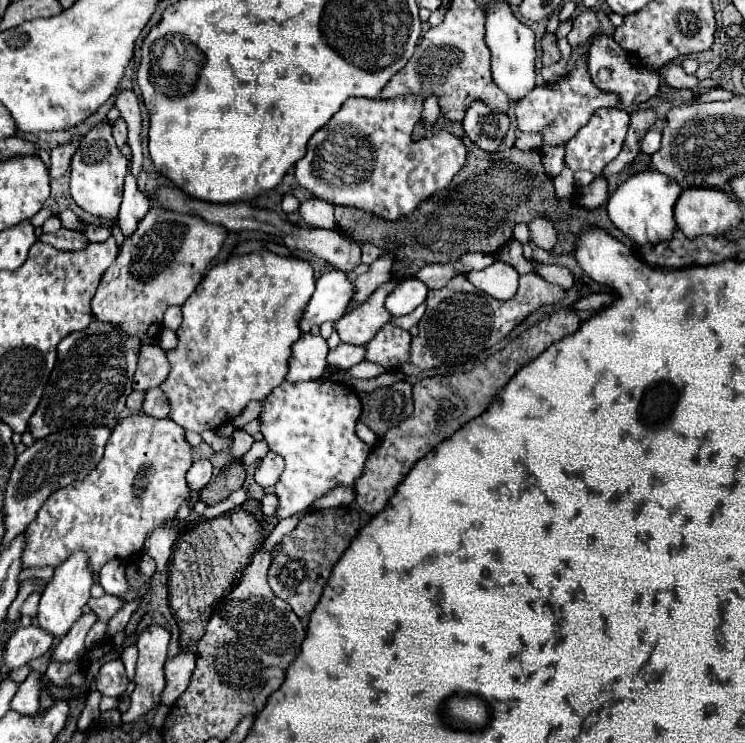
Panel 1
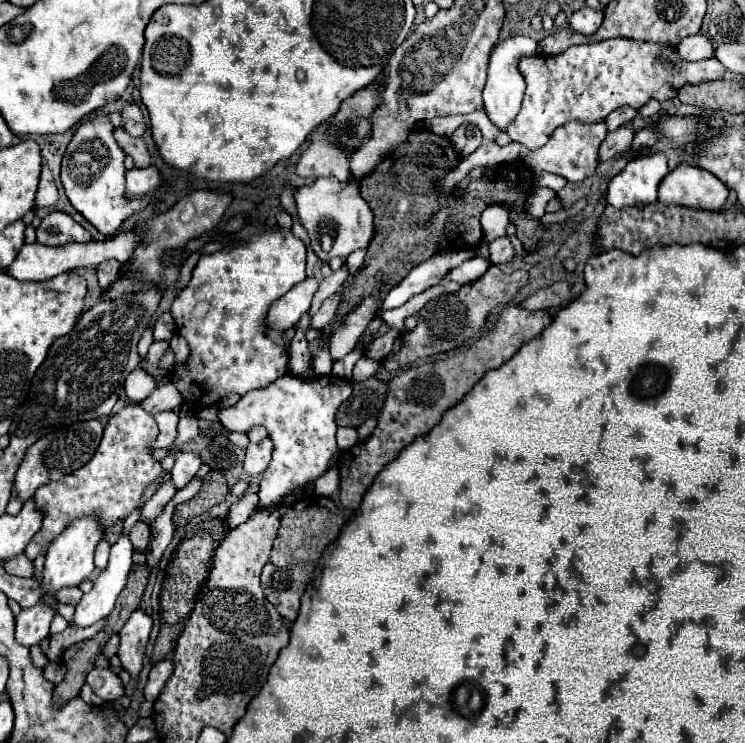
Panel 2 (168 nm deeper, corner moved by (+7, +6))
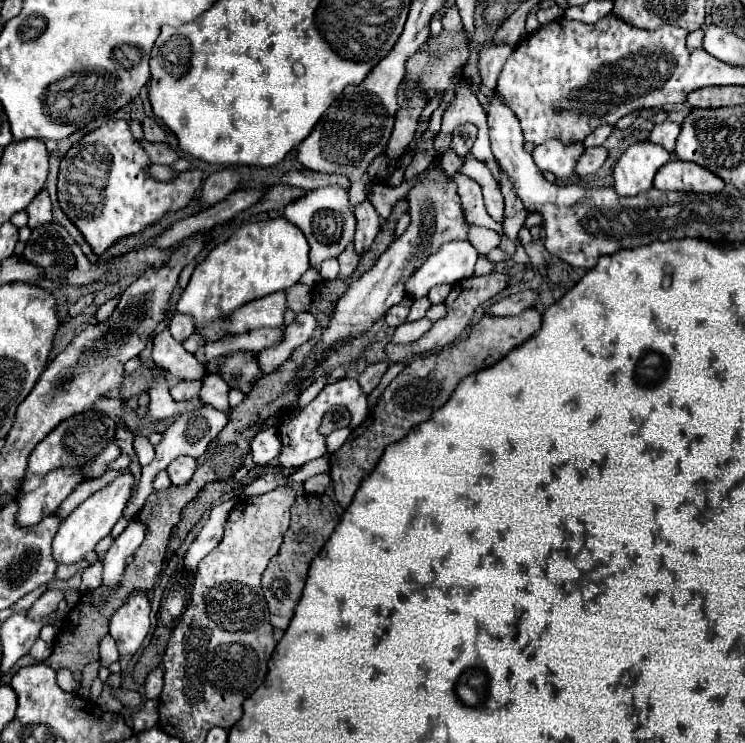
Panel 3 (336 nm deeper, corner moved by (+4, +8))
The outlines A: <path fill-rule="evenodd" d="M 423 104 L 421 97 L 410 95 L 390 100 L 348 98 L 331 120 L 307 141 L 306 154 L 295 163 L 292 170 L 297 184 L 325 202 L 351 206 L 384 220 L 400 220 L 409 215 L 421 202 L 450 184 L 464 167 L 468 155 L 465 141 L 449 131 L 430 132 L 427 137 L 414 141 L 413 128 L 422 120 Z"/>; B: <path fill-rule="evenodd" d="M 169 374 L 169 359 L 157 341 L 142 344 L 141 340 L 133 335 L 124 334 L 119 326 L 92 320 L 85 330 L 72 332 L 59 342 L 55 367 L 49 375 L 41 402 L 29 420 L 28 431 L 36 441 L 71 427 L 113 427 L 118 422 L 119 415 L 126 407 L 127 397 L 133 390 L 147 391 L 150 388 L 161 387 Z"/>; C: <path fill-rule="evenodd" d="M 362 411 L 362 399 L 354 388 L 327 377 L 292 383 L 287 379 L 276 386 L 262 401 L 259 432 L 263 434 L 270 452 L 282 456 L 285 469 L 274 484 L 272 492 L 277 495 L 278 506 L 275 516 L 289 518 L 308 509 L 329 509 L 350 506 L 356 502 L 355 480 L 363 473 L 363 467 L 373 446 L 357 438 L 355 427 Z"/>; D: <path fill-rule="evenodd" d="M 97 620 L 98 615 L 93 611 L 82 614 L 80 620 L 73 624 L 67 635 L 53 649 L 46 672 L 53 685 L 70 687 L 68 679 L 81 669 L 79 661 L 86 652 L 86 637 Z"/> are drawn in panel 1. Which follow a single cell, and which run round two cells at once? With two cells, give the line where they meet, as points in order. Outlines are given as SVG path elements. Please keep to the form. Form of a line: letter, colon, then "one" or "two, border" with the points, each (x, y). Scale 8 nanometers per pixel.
A: one
B: two, border (142, 344), (138, 351), (137, 365), (132, 377), (132, 387), (134, 389)
C: two, border (353, 487), (343, 484), (331, 487), (311, 506), (312, 508)
D: two, border (51, 658), (59, 662), (68, 660), (78, 662)

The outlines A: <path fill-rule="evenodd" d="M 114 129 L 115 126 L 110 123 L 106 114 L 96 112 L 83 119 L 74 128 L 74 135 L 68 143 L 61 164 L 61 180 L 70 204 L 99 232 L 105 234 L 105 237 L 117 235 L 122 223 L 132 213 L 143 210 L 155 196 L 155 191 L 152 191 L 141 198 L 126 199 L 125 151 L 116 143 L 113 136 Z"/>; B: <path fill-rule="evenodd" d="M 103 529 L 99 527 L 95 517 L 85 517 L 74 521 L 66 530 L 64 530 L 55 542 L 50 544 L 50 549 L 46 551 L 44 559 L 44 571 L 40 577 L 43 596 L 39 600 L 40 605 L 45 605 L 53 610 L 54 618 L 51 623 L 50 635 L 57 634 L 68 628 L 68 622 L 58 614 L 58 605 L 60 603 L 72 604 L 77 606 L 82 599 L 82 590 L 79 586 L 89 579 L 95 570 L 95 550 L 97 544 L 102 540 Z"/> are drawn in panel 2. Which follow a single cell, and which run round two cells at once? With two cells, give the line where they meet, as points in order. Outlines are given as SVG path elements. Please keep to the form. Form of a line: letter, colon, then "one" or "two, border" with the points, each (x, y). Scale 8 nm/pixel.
A: one
B: two, border (78, 587), (71, 586), (61, 589), (56, 594), (59, 601)

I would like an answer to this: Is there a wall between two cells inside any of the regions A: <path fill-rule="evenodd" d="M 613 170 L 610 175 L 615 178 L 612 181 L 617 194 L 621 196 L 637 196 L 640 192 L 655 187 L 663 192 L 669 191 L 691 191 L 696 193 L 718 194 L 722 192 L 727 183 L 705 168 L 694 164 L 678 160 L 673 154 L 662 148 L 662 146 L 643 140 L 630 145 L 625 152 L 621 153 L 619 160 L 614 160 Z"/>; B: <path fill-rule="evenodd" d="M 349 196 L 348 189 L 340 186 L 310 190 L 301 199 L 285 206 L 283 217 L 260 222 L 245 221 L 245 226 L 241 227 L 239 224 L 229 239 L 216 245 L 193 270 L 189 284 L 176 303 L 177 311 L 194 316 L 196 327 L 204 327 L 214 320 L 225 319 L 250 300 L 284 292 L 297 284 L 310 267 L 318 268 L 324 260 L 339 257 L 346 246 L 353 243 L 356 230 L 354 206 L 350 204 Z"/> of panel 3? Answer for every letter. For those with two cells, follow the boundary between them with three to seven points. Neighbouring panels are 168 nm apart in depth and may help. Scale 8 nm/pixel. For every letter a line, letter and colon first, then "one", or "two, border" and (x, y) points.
A: two, border (673, 158), (656, 172), (652, 180), (653, 186)
B: two, border (283, 217), (294, 223), (302, 231), (309, 246), (309, 267)

